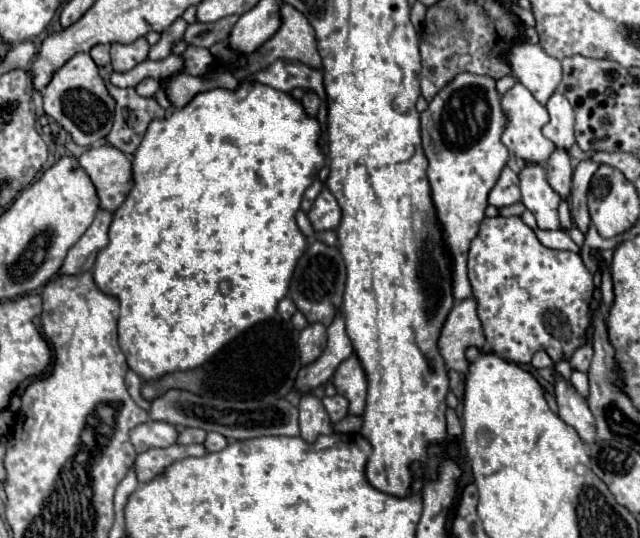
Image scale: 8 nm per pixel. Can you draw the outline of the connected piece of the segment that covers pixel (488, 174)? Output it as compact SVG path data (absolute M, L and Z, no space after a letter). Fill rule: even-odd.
M462 72L458 74L448 86L444 86L428 108L420 114L422 122L422 148L430 162L428 166L428 180L432 188L432 202L442 224L442 240L446 254L452 258L452 294L456 300L466 300L472 296L472 286L466 276L466 258L470 240L476 237L478 224L484 218L484 210L488 206L488 192L496 184L502 168L508 162L508 148L500 142L504 130L504 114L500 110L500 96L496 92L496 80L488 76L476 76Z

